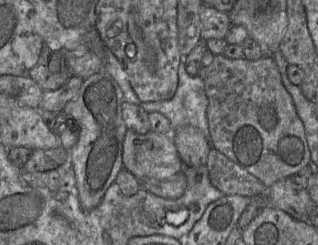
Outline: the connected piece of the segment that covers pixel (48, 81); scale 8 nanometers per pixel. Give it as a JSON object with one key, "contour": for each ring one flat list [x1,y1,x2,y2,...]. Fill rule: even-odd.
{"contour":[[44,47,37,63,30,70,30,77,43,91,56,90,71,77,65,61,64,51,53,51]]}

